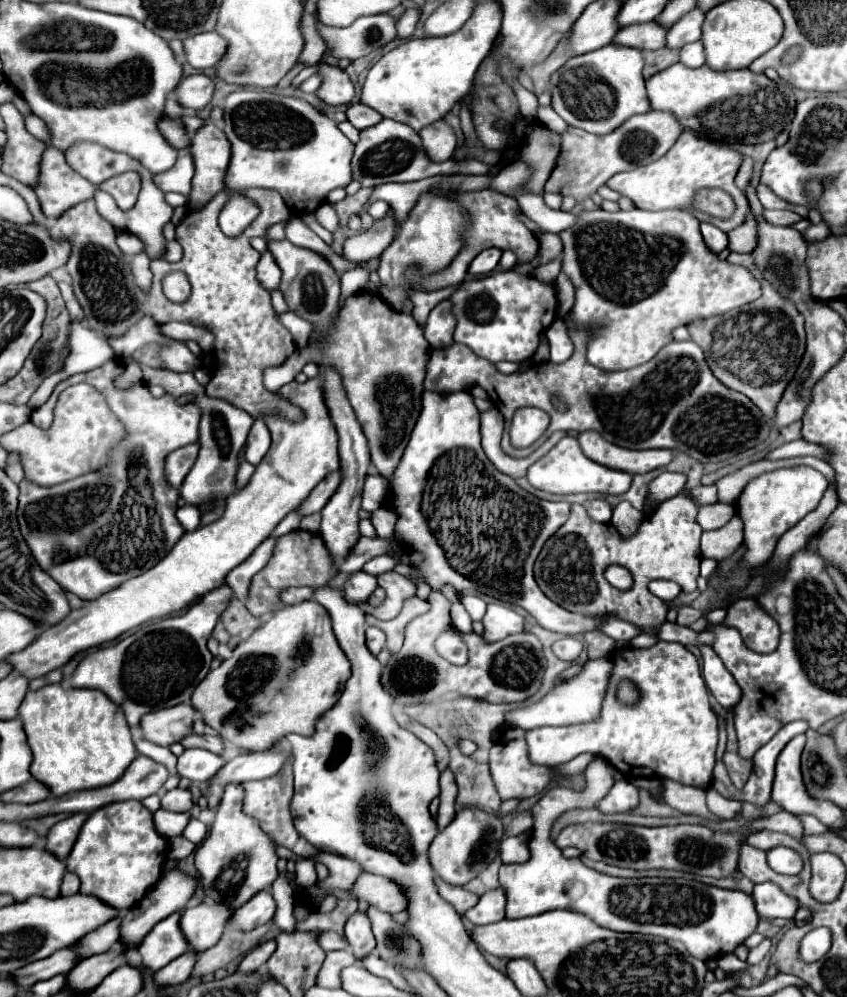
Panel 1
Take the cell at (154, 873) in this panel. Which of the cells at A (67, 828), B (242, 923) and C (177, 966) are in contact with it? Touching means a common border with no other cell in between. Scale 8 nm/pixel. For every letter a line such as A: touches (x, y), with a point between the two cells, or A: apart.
A: touches (76, 838)
B: apart
C: apart

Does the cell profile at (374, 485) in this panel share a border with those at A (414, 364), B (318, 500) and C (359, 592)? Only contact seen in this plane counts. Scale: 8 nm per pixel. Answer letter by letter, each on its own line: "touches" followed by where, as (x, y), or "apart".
A: touches (381, 475)
B: apart
C: apart

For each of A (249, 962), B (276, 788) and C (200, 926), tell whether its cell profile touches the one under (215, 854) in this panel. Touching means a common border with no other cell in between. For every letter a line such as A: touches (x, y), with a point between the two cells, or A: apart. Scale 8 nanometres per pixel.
A: apart
B: touches (255, 817)
C: touches (220, 903)

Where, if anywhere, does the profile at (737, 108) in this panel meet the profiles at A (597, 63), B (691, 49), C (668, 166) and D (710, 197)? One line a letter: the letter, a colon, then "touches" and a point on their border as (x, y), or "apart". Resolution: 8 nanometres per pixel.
A: touches (647, 95)
B: touches (690, 67)
C: touches (707, 138)
D: apart

